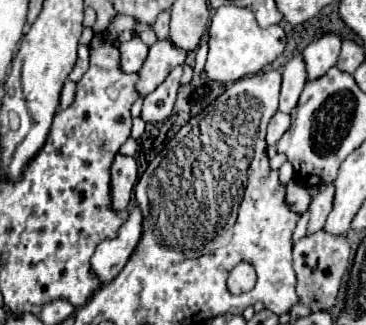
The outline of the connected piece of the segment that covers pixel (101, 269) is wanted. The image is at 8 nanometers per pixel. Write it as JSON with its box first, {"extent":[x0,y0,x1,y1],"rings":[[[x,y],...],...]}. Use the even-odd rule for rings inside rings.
{"extent":[91,206,143,282],"rings":[[[133,206],[117,238],[103,240],[91,258],[91,268],[95,270],[95,274],[99,274],[101,282],[113,280],[123,270],[123,266],[127,264],[129,256],[133,254],[135,246],[141,240],[141,232],[143,232],[143,214],[139,206]]]}

